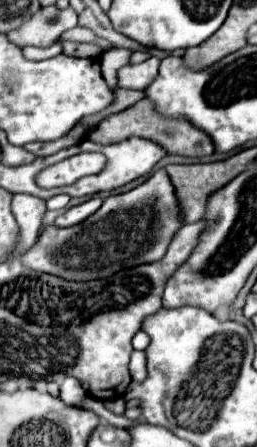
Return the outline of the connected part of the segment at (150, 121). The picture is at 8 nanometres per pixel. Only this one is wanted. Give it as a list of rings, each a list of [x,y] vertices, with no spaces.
[[[134,104],[122,112],[106,116],[92,132],[88,132],[88,140],[98,144],[118,144],[130,136],[152,140],[160,144],[168,154],[180,154],[180,156],[200,156],[200,154],[204,156],[210,154],[212,148],[210,140],[206,140],[202,132],[190,128],[190,124],[182,124],[182,120],[158,120],[158,116],[140,116],[140,104]]]

